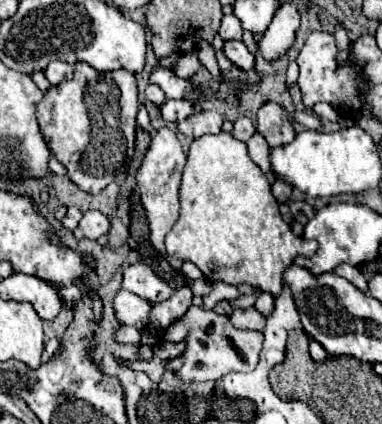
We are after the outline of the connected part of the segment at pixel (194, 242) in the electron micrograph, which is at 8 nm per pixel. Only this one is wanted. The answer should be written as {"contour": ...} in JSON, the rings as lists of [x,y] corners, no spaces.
{"contour":[[[220,131],[216,135],[204,135],[192,141],[186,157],[186,167],[182,173],[180,205],[180,219],[166,237],[168,257],[178,261],[192,261],[204,273],[204,277],[212,281],[220,279],[230,285],[248,283],[276,296],[284,287],[282,271],[294,261],[294,257],[298,253],[310,257],[318,249],[316,241],[296,237],[290,225],[282,221],[278,203],[270,193],[268,177],[248,157],[246,143],[238,141],[232,133]]]}

